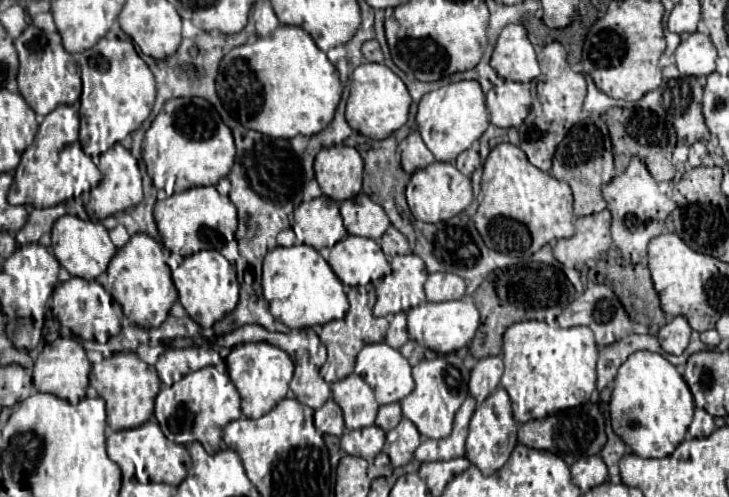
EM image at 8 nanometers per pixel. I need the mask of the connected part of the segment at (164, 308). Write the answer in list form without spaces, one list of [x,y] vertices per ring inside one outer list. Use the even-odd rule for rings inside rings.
[[[147,233],[133,235],[127,245],[121,247],[111,259],[106,274],[108,281],[113,283],[113,289],[109,292],[121,305],[125,317],[143,329],[159,327],[177,301],[177,289],[171,281],[171,269],[165,263],[163,249]]]

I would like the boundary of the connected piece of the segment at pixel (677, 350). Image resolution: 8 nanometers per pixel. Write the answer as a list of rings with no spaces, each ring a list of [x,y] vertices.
[[[673,317],[671,323],[667,323],[665,327],[659,329],[657,339],[659,339],[665,353],[681,355],[689,345],[689,335],[691,335],[691,327],[689,327],[687,319],[685,317]]]

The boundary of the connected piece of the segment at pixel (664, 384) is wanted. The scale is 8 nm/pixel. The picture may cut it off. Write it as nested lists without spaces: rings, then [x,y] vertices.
[[[635,351],[619,367],[611,393],[611,427],[639,457],[667,457],[683,441],[695,411],[685,379],[661,353]]]

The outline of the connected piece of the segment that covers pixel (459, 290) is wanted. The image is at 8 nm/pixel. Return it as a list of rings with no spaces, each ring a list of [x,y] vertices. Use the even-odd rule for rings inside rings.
[[[431,273],[425,281],[427,301],[451,301],[465,297],[465,281],[455,273]]]

